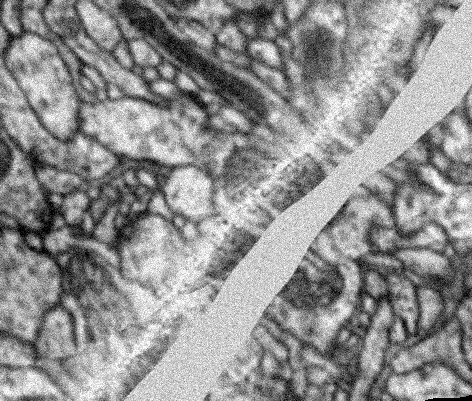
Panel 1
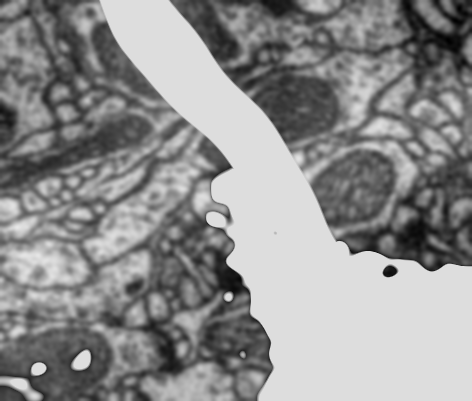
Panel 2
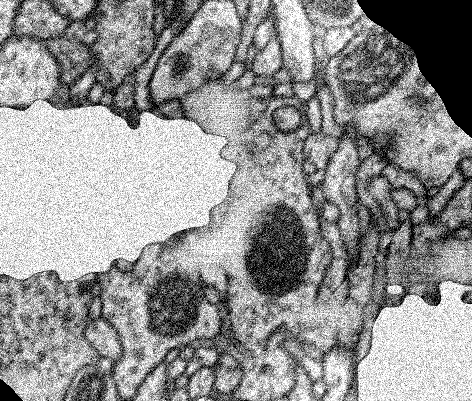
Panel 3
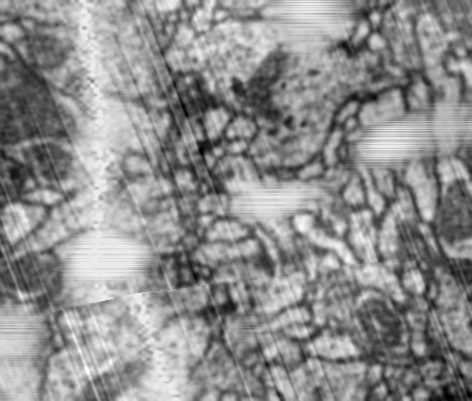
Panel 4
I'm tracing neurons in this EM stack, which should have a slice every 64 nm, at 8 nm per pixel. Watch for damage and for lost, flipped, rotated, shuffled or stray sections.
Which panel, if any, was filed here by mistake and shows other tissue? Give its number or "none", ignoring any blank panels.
4

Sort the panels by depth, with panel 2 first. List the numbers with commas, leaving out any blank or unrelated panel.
2, 1, 3

